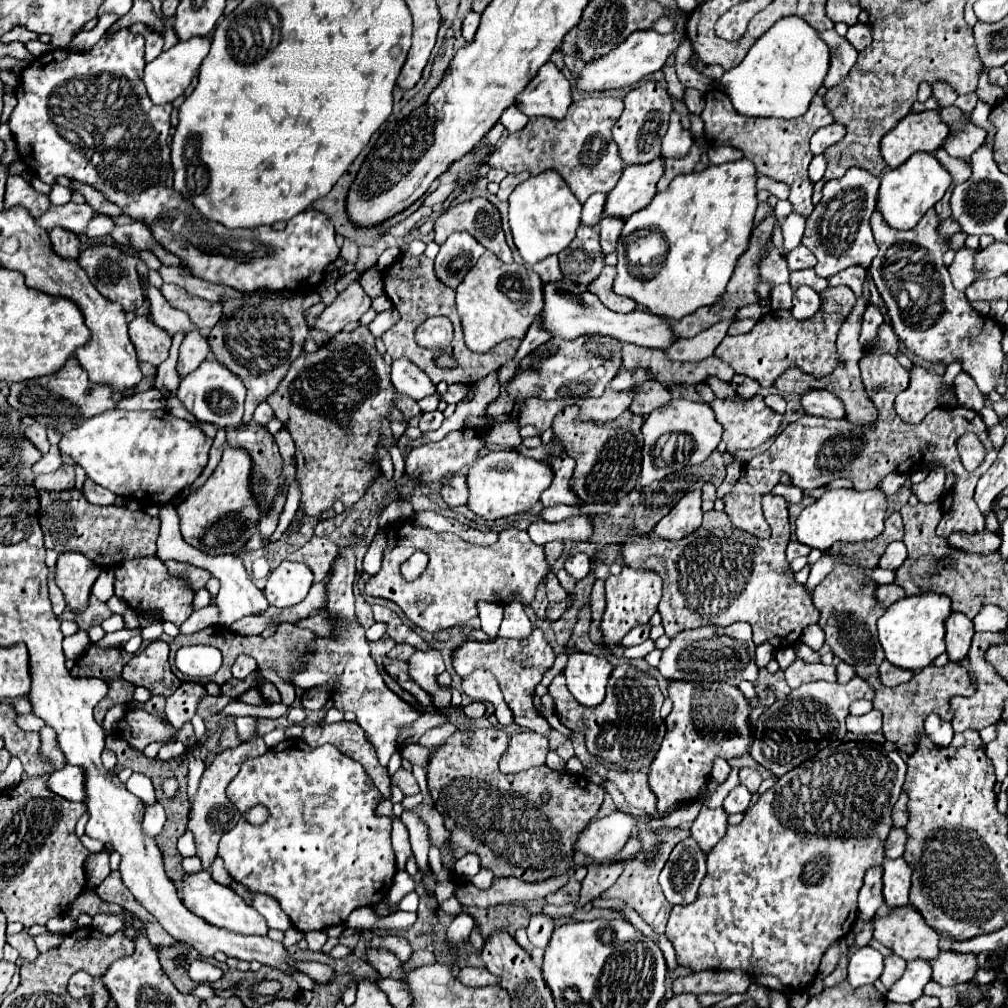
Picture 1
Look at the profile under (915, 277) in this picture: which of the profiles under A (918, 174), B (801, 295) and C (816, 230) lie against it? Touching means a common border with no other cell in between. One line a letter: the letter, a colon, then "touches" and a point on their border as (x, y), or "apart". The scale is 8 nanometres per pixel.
A: touches (894, 226)
B: apart
C: touches (873, 237)

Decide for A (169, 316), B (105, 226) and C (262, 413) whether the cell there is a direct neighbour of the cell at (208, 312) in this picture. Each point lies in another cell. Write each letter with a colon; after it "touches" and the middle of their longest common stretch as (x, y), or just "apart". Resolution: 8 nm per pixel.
A: touches (177, 308)
B: apart
C: apart

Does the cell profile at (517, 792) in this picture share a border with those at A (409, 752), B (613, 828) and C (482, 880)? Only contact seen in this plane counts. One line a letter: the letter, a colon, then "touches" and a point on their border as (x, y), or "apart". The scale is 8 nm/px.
A: touches (428, 760)
B: touches (579, 835)
C: touches (489, 869)

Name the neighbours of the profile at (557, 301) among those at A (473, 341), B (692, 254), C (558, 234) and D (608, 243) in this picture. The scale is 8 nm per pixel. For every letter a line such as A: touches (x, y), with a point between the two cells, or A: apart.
A: touches (542, 302)
B: touches (650, 311)
C: apart
D: apart

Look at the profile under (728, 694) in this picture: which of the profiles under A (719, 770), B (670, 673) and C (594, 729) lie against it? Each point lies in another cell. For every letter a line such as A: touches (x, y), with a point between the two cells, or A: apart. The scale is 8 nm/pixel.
A: touches (713, 761)
B: touches (689, 680)
C: touches (660, 744)

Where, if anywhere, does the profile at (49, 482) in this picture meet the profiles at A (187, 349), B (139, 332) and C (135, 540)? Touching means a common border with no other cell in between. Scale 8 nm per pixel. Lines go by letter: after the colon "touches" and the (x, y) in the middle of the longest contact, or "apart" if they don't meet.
A: apart
B: apart
C: touches (56, 490)

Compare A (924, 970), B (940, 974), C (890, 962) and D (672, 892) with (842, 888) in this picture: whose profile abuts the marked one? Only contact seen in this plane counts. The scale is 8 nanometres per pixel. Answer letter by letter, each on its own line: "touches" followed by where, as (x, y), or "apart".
A: apart
B: apart
C: apart
D: touches (699, 885)

